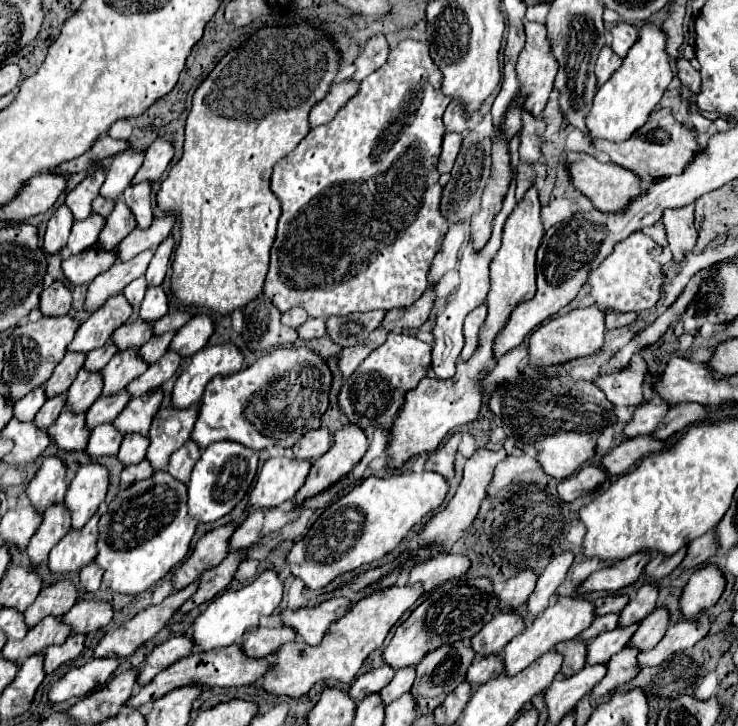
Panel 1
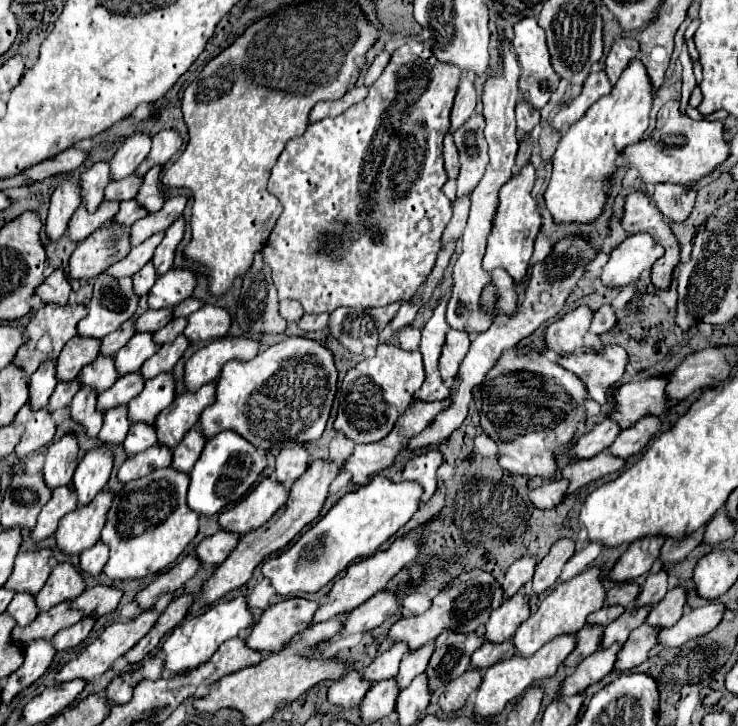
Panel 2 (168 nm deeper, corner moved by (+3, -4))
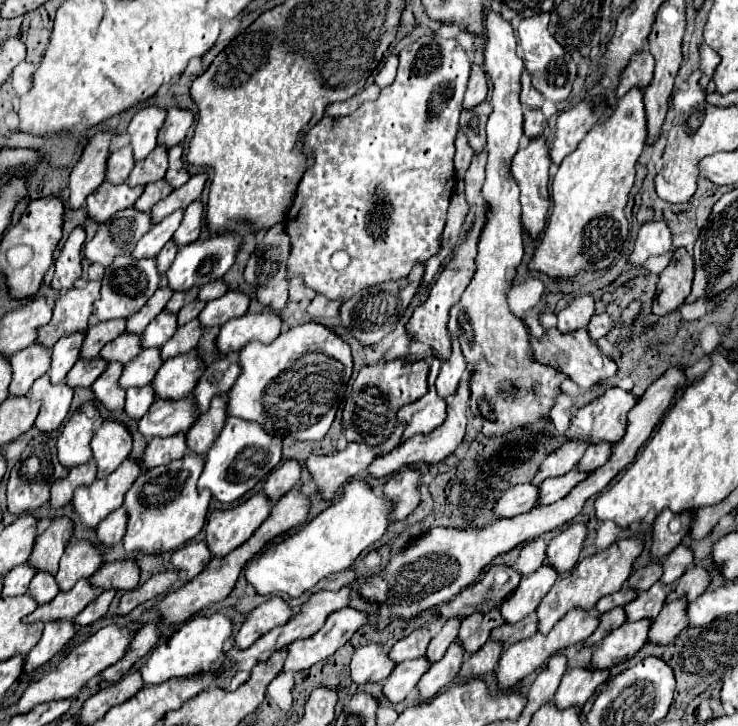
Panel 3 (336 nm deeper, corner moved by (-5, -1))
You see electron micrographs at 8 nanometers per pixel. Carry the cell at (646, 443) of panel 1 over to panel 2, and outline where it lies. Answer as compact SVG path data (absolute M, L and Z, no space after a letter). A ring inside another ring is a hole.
M600 452L588 460L578 460L578 462L572 462L568 464L566 468L560 470L562 478L566 478L570 484L568 484L568 494L572 494L576 488L582 488L586 484L590 484L592 480L598 480L606 474L612 474L616 470L620 470L624 466L624 460L622 458L614 458L606 452Z

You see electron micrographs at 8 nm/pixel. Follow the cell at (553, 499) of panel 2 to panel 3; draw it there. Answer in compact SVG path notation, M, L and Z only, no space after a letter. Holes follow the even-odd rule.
M532 483L514 485L500 495L500 499L492 511L498 517L516 517L516 515L536 509L538 501L540 501L540 487L536 487Z

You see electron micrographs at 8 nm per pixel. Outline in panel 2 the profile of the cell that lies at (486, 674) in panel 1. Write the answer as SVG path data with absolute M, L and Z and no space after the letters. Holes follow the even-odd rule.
M506 640L500 644L492 644L492 642L484 642L474 654L472 654L472 666L476 668L488 668L494 662L500 662L504 658L512 658L516 654L514 650L514 642Z

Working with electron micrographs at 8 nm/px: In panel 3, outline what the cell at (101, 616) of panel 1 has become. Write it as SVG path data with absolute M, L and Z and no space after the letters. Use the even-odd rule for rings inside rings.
M134 561L106 563L98 569L98 573L90 577L90 585L102 591L108 591L108 589L130 591L138 585L138 565Z

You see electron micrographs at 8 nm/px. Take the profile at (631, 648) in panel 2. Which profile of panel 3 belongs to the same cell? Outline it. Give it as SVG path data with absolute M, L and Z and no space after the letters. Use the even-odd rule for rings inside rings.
M678 599L672 603L666 603L650 625L648 643L652 645L670 645L682 629L686 629L686 599Z

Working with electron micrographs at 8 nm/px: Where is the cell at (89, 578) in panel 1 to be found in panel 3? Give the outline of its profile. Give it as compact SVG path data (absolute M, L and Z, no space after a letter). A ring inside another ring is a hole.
M114 511L114 515L108 515L96 529L96 537L100 541L100 545L104 547L112 547L116 543L122 541L122 535L126 531L126 511Z

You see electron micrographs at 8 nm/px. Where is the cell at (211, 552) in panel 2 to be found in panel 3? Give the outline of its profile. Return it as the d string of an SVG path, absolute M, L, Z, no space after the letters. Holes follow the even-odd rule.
M204 541L200 543L188 543L186 547L180 547L172 555L172 565L184 573L188 573L188 579L194 579L200 571L206 569L206 563L212 561L212 553L206 547Z

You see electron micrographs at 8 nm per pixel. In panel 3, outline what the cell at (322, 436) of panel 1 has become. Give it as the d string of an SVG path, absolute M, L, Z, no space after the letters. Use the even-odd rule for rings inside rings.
M288 459L282 465L278 465L266 479L264 485L264 493L276 503L282 495L286 495L300 479L300 471L302 471L302 463L296 459Z

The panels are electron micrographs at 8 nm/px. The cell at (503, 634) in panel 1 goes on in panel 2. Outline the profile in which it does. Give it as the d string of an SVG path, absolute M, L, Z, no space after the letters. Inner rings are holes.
M518 590L518 594L510 596L508 600L502 602L502 606L498 610L494 610L494 614L490 614L488 622L486 622L486 634L484 638L488 642L504 642L510 640L512 634L516 632L518 624L522 624L530 614L530 596L522 590Z

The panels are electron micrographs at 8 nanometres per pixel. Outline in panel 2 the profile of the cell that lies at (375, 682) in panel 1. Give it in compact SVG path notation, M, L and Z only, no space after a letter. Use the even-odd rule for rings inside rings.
M394 642L390 650L376 656L372 660L372 664L368 668L364 668L362 676L370 682L378 682L378 680L386 680L386 678L396 676L398 674L398 664L400 664L400 660L406 652L408 652L406 642Z

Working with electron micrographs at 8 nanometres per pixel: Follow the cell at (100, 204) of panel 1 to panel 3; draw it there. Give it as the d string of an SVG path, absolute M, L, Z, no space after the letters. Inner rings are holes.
M156 147L146 159L142 159L142 163L134 165L128 177L128 185L144 187L148 183L156 183L164 179L164 173L166 173L166 151L162 151L162 147Z

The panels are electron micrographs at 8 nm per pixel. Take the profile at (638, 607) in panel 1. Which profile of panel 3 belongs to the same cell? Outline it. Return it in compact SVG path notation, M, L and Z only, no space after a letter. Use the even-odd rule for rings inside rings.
M678 545L670 555L664 557L662 561L662 583L664 585L672 585L676 579L680 579L680 575L686 571L686 567L692 563L692 551L684 545Z

